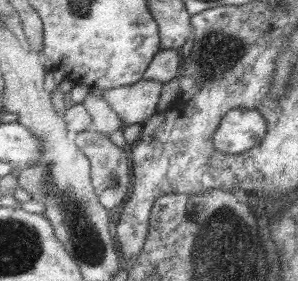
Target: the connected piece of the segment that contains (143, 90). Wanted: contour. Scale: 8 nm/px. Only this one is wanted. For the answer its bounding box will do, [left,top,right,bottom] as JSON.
[101,78,161,125]

